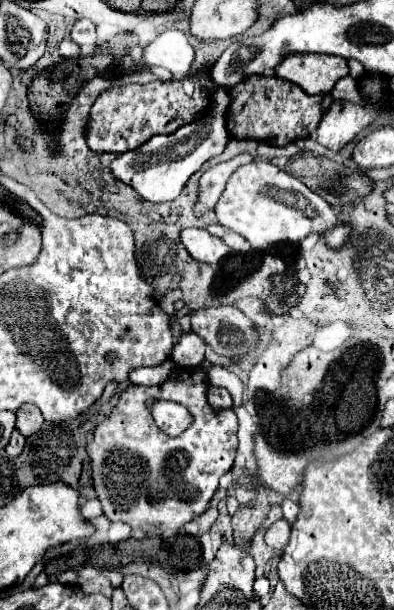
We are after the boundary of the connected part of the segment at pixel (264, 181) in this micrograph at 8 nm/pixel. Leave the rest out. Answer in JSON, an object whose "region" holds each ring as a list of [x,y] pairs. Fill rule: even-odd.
{"region":[[[252,161],[230,175],[224,193],[216,203],[216,215],[220,225],[248,239],[258,251],[276,243],[298,243],[312,231],[324,235],[326,245],[336,251],[336,247],[340,247],[340,239],[344,243],[352,235],[352,227],[340,223],[338,213],[326,199],[268,161]],[[336,239],[338,245],[334,245]]]}

